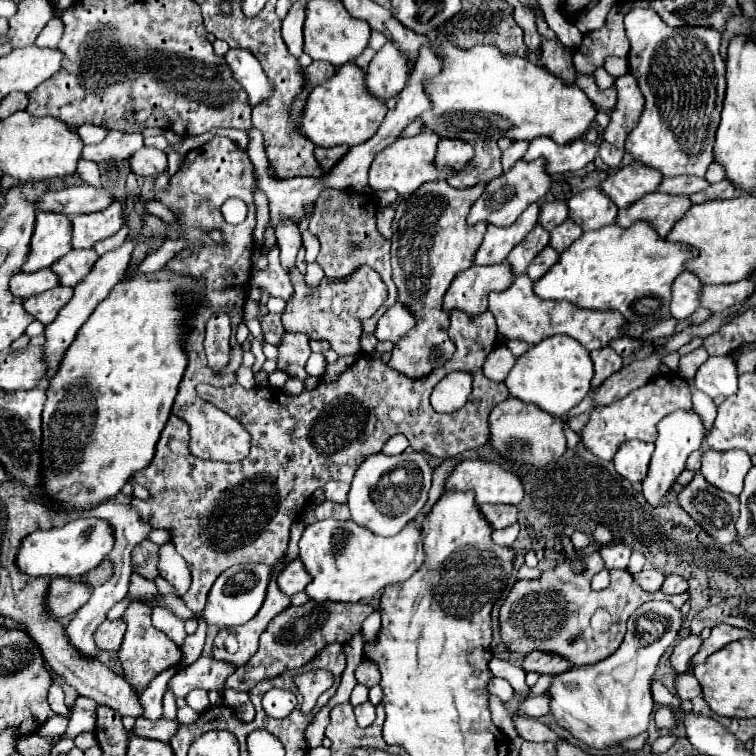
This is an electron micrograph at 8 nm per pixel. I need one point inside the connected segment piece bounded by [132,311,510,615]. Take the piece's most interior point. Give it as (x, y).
(220, 514)

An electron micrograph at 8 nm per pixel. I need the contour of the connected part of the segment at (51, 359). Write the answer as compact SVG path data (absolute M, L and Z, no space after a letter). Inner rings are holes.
M126 241L120 247L114 249L114 251L102 255L102 257L98 259L98 263L92 267L90 275L88 275L82 283L78 283L78 285L74 287L74 297L70 299L70 303L66 303L66 307L62 307L62 311L58 313L58 319L54 319L50 325L46 325L46 343L44 343L46 347L44 347L44 349L46 349L46 357L48 357L48 365L50 365L50 373L44 377L46 381L56 373L58 363L60 363L64 351L66 351L66 349L70 347L70 343L74 341L74 337L76 337L78 329L82 327L82 323L90 317L90 313L96 309L96 305L98 305L102 299L108 297L110 289L112 289L116 283L122 281L122 277L124 277L122 273L126 271L126 267L128 267L128 263L130 263L133 250L134 245L132 242Z

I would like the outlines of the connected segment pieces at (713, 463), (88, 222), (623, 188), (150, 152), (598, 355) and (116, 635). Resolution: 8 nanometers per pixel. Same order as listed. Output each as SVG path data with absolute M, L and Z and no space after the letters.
M706 449L702 457L702 475L708 483L718 487L720 491L726 491L730 495L742 493L742 483L746 473L750 471L750 455L746 451L734 449L734 451L714 451Z
M114 201L108 209L90 213L90 215L74 215L72 227L72 247L74 249L90 249L96 241L116 235L124 227L124 201Z
M636 161L608 175L600 187L620 209L626 209L634 201L642 199L642 195L654 193L660 187L662 179L664 177L660 175L660 171L644 167L644 163Z
M142 147L130 157L130 169L138 177L158 177L166 171L168 157L156 147Z
M604 347L604 349L596 349L590 353L592 361L594 361L594 379L592 379L592 387L600 387L600 383L610 377L612 373L620 371L622 369L622 359L620 355L610 349L610 347Z
M124 619L104 621L104 623L96 629L96 633L94 633L96 645L98 645L100 649L118 651L118 649L120 649L120 643L122 643L122 637L124 637L124 631L126 631L126 621L124 621Z

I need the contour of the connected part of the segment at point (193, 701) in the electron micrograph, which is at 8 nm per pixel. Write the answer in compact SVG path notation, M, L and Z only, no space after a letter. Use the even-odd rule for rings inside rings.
M196 689L196 691L188 693L188 695L186 695L186 701L188 701L188 705L190 705L192 709L196 709L198 713L202 713L204 709L210 707L210 703L208 703L208 693L202 691L202 689Z

